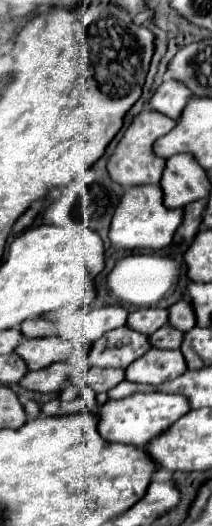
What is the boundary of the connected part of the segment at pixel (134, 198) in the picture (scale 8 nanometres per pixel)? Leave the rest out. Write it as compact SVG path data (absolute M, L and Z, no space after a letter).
M132 186L124 192L122 202L116 206L112 226L110 226L110 242L116 248L124 250L160 250L170 246L176 228L182 224L184 210L182 208L166 208L162 202L160 186Z

